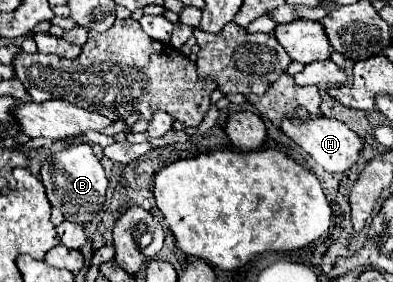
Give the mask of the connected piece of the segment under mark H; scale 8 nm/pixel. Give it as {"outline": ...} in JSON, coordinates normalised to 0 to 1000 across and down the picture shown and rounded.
{"outline":[[[809,418],[809,426],[774,426],[774,433],[718,426],[718,468],[733,489],[743,489],[763,525],[774,525],[830,610],[880,617],[911,574],[911,553],[926,518],[901,461],[891,461],[880,440],[850,418]]]}

